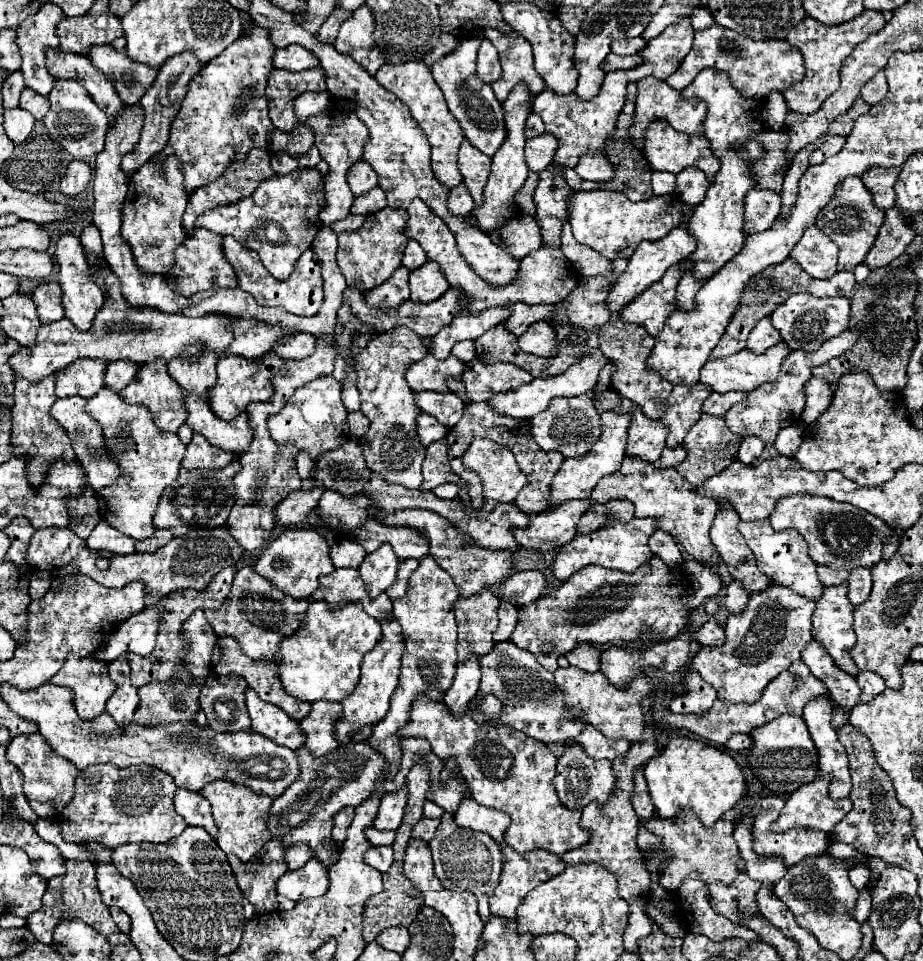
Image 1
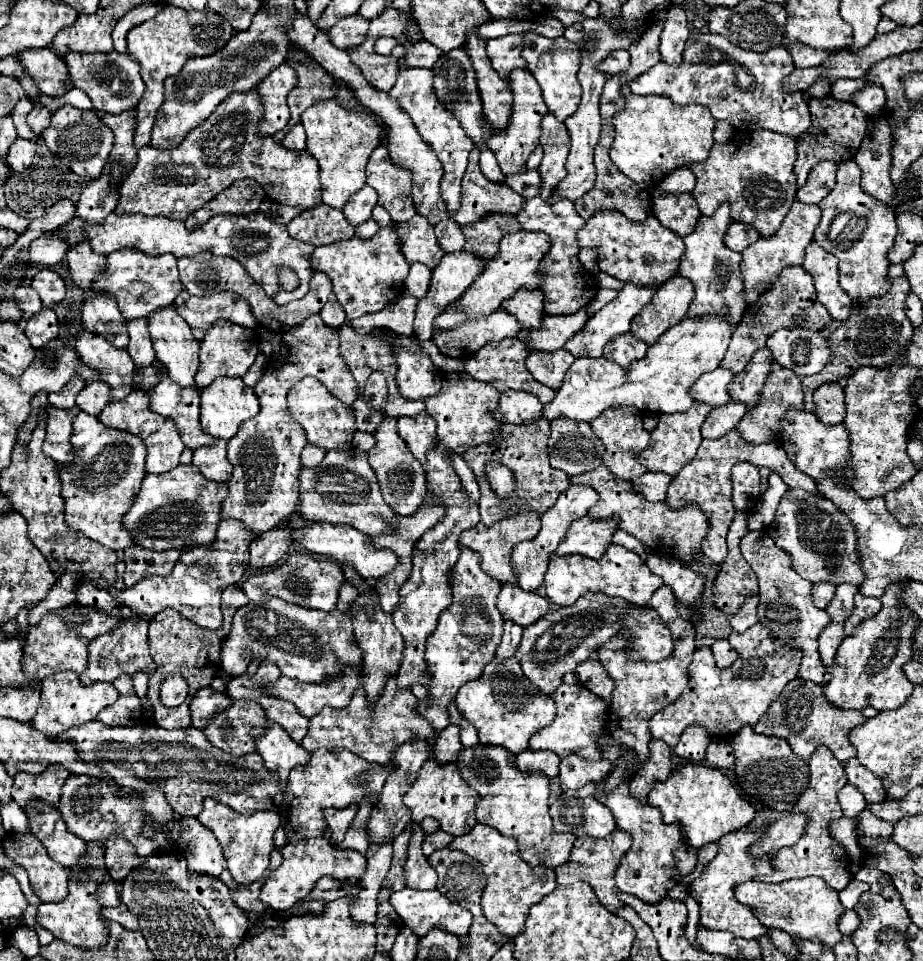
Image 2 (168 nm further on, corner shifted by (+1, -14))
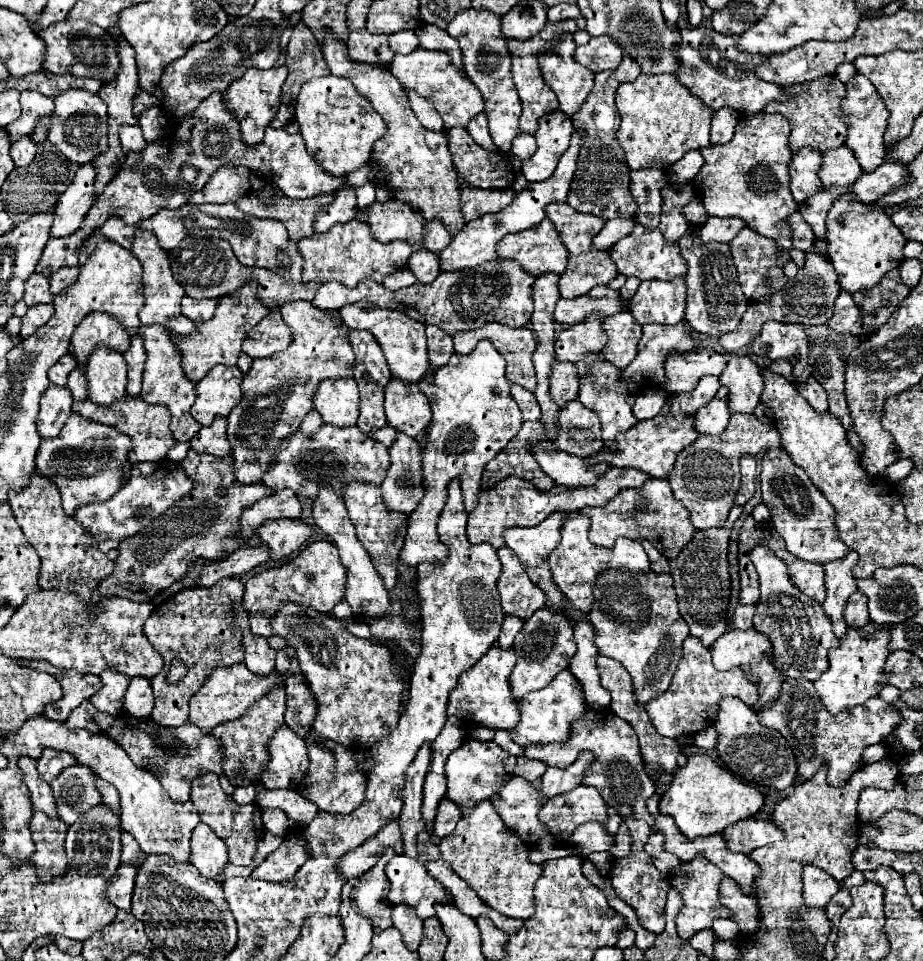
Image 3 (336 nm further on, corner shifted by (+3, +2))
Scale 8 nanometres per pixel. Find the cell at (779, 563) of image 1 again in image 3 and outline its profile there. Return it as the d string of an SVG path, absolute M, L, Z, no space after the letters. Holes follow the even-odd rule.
M757 546L749 552L749 558L757 568L761 584L761 600L757 602L755 614L755 630L771 638L775 668L779 668L781 674L787 678L805 678L815 682L829 668L829 650L839 646L839 638L833 634L829 618L825 616L821 604L809 600L809 596L793 588L787 576L787 564L779 560L769 548Z

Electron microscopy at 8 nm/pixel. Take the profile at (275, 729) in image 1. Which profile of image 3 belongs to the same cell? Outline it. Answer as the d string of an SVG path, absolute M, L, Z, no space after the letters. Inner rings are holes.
M287 726L277 730L273 744L269 744L271 762L261 774L265 788L297 788L307 776L307 746L305 740Z

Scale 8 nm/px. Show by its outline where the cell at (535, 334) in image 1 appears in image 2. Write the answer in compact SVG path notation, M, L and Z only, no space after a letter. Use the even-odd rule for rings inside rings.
M565 348L555 352L531 350L527 356L527 370L533 374L535 380L557 390L559 384L563 382L567 368L573 364L573 360L575 360L573 354L567 352Z

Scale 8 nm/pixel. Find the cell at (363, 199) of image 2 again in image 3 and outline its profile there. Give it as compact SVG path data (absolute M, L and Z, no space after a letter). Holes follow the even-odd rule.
M343 184L341 190L337 190L337 198L333 204L321 208L315 216L315 234L327 232L335 224L345 224L357 216L357 198L355 188L351 184Z

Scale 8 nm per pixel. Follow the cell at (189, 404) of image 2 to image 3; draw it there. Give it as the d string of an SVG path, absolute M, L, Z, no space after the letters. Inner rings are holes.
M151 324L151 326L141 326L139 336L143 338L143 348L147 352L147 362L145 362L145 372L143 372L143 392L141 398L147 404L163 404L171 412L171 432L177 442L189 442L197 430L199 424L193 420L189 414L193 402L195 402L195 384L189 382L181 370L181 356L177 348L171 344L169 332L161 324Z

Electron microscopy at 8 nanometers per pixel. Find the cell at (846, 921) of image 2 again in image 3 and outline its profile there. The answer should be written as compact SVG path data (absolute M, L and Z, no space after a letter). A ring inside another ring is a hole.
M839 888L839 892L827 902L825 914L827 914L827 918L829 918L833 924L837 924L837 920L843 916L843 912L845 912L847 908L851 908L851 904L853 904L853 900L851 900L849 890L847 890L847 888Z

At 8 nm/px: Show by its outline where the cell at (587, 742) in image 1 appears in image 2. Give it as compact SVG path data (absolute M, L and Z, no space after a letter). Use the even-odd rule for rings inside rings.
M565 756L561 758L559 764L559 780L561 780L561 790L575 790L581 788L589 782L601 782L609 776L609 772L613 770L613 764L609 760L585 760L581 756Z

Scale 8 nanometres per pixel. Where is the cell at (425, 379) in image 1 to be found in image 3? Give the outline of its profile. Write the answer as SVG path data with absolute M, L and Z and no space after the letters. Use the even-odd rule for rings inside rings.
M367 300L349 304L339 310L343 322L353 328L353 330L369 330L375 340L379 342L387 364L391 368L391 374L403 382L419 382L419 378L427 372L429 362L427 362L427 336L425 336L425 324L417 320L409 320L399 310L389 310L389 308L379 308L373 306Z

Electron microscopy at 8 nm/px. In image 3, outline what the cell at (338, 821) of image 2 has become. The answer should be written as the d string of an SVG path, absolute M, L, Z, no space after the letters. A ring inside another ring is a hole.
M317 732L309 734L305 738L307 748L309 748L309 774L301 780L299 792L317 804L319 810L333 812L333 814L345 814L353 812L365 798L365 784L367 778L363 770L357 764L355 750L337 742L327 740L325 736L319 736Z

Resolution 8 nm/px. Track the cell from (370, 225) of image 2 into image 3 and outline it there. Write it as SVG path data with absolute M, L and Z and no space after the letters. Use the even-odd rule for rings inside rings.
M371 182L361 184L355 194L357 194L357 202L359 202L359 210L361 210L361 212L363 212L369 204L375 202L375 186L373 186Z

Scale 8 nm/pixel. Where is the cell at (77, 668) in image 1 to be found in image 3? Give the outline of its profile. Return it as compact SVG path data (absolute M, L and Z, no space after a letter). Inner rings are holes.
M23 662L23 664L29 664L31 668L37 668L37 670L43 670L43 672L55 676L59 680L59 684L63 686L63 692L65 692L63 698L57 704L45 708L45 714L57 722L65 722L67 716L71 714L71 710L75 710L83 700L89 700L97 692L97 688L101 688L101 680L95 674L61 672L45 662Z

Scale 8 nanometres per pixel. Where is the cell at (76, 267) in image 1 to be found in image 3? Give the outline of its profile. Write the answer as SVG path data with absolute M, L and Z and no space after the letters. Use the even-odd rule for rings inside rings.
M99 348L93 352L87 364L87 400L99 406L111 406L125 396L127 386L127 364L123 354L107 352Z

